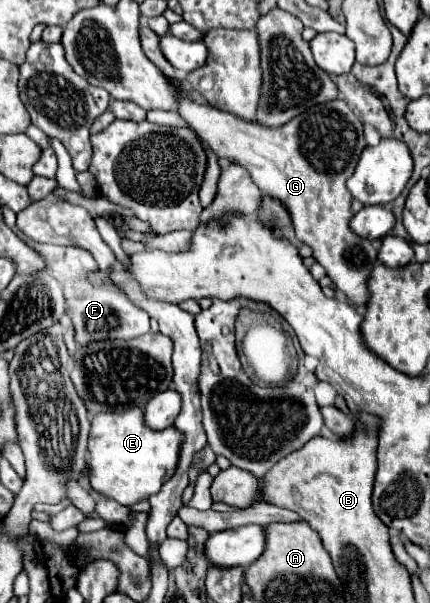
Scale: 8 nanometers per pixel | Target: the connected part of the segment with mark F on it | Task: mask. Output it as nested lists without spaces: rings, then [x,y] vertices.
[[[40,243],[30,245],[48,261],[52,275],[60,281],[68,301],[68,315],[76,327],[76,339],[80,345],[86,345],[94,339],[132,339],[150,331],[150,315],[144,309],[134,307],[134,303],[114,287],[96,289],[86,281],[86,273],[98,269],[96,261],[92,259],[92,255],[88,255],[88,251],[84,251],[82,247],[60,247]]]

